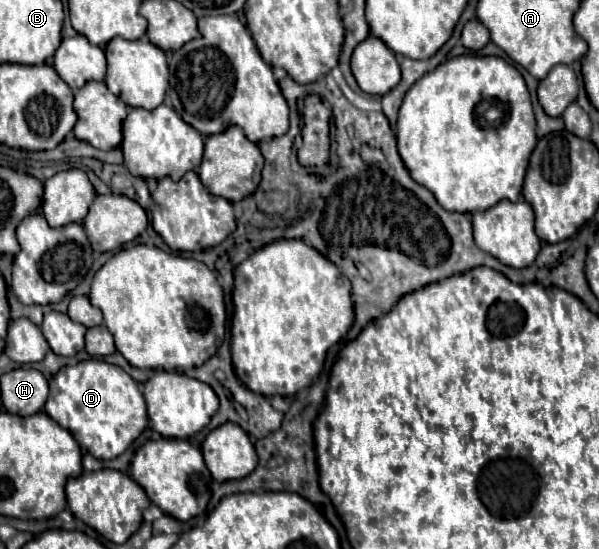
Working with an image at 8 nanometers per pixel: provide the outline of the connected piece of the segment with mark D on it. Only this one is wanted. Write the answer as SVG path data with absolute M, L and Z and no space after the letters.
M85 360L75 366L65 366L57 376L53 376L49 380L49 398L45 402L45 412L59 426L69 430L85 452L99 460L113 460L121 456L131 446L131 442L147 428L147 406L139 384L119 366L107 364L103 360Z

